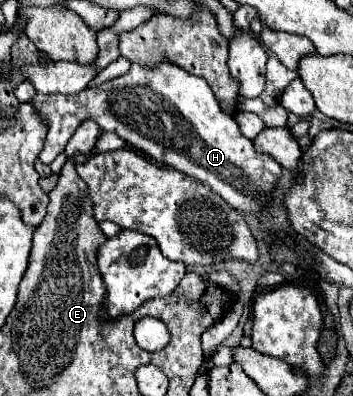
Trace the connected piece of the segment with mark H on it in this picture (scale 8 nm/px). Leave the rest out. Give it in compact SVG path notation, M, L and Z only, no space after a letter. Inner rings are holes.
M163 60L161 64L157 64L157 66L153 66L153 68L149 68L149 66L141 66L141 64L131 64L131 68L129 68L129 72L127 72L127 74L123 74L123 76L119 76L119 78L113 78L113 80L109 80L109 82L105 82L105 84L97 86L97 88L85 88L85 90L81 90L79 94L73 94L73 96L63 96L63 94L39 94L39 92L37 92L37 96L35 96L31 102L37 106L39 114L49 122L49 132L47 132L47 138L45 138L45 148L43 148L43 150L41 150L41 154L39 154L39 160L41 160L43 164L51 164L51 162L53 162L53 160L55 160L55 158L65 150L65 146L67 146L69 138L75 134L75 130L79 128L79 124L81 124L83 120L87 120L87 118L91 118L91 120L95 120L95 122L99 124L99 128L101 128L103 132L115 132L119 138L127 140L131 148L141 150L141 152L143 152L143 154L147 154L149 158L157 160L159 164L163 164L163 166L171 166L171 168L175 168L175 170L179 170L179 172L183 172L183 174L187 174L187 176L195 178L197 182L201 182L201 184L209 186L215 194L219 194L219 196L221 196L229 206L233 206L235 210L259 212L259 210L261 210L261 206L265 206L265 204L267 204L267 196L271 194L271 190L275 188L275 184L277 184L277 180L279 180L279 176L281 176L281 164L279 164L279 162L275 162L269 154L259 154L259 152L255 152L255 150L253 150L253 142L241 134L241 130L239 130L239 126L237 126L235 118L233 118L229 112L225 112L225 110L217 104L217 98L213 96L213 92L211 92L211 88L209 88L209 84L207 84L203 78L197 78L197 76L189 74L187 70L181 70L177 64L173 64L173 62L169 62L169 60Z

